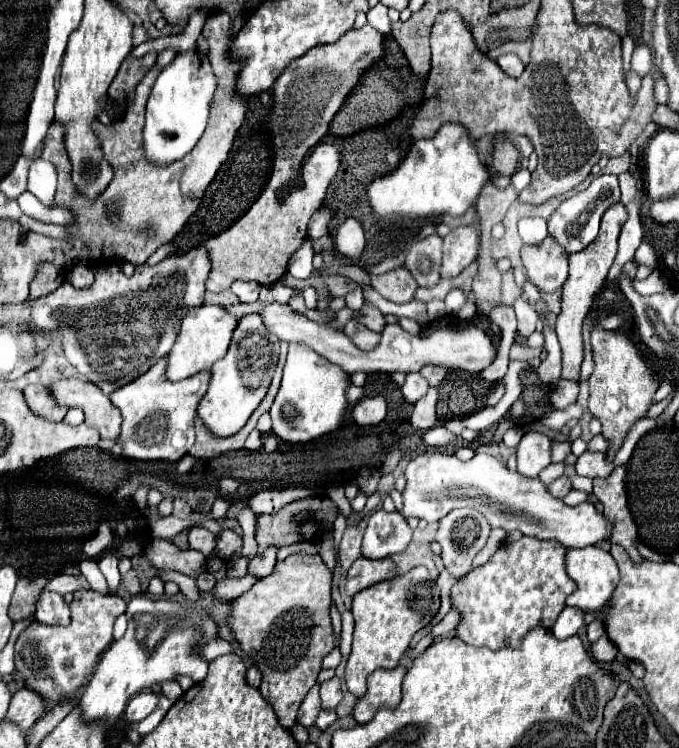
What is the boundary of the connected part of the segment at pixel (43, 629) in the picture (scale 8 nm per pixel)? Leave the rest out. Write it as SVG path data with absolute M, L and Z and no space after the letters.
M92 590L76 592L70 626L42 626L32 622L14 644L14 662L18 672L28 672L28 688L42 694L46 700L58 704L72 698L82 686L88 684L100 652L112 642L112 626L126 610L126 602L118 594L100 594Z

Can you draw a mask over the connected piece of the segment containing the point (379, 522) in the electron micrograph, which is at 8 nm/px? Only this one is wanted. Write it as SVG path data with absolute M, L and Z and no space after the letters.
M382 508L374 510L368 518L362 554L366 558L386 558L390 554L402 552L412 540L412 528L406 518L398 512L384 512Z

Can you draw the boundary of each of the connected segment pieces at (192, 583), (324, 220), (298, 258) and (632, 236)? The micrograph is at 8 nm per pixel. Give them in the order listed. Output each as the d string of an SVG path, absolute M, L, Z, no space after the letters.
M163 570L159 571L158 577L164 582L167 582L167 579L171 579L172 581L177 583L182 594L184 594L184 598L186 598L188 602L194 602L199 596L199 589L196 585L196 580L189 579L195 577L187 576L176 571Z
M320 206L314 214L312 214L312 218L310 218L310 222L308 222L308 236L310 238L320 238L320 236L324 236L324 234L328 234L328 224L330 224L330 218L334 216L334 211L329 206Z
M306 240L302 244L302 250L296 252L294 258L290 258L290 264L288 264L288 272L294 276L294 278L308 278L310 272L314 270L312 266L312 256L314 256L314 250L310 246L310 240Z
M628 202L628 204L624 204L624 208L628 212L628 220L624 222L622 232L620 232L618 256L616 256L607 275L606 280L608 282L617 281L620 278L624 264L634 258L634 252L640 246L642 234L644 234L642 218L640 218L640 206L636 202Z

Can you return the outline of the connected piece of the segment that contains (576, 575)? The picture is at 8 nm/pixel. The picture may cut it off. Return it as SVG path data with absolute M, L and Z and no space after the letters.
M586 546L586 548L580 548L580 550L568 550L566 568L568 568L570 578L578 584L576 592L566 600L566 606L580 608L582 612L600 614L602 608L610 602L612 592L614 592L614 588L618 586L618 580L620 580L618 566L612 560L610 552L602 550L600 546Z

